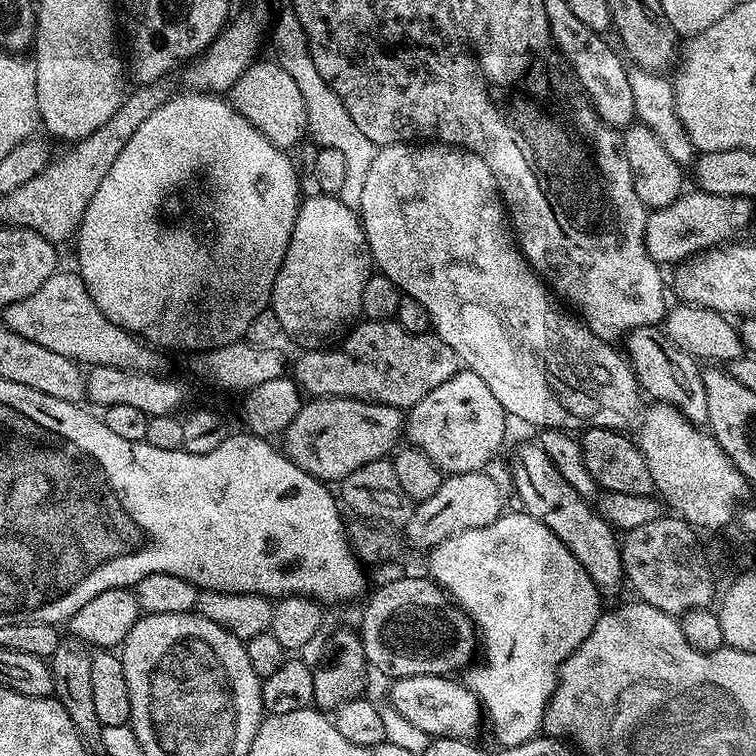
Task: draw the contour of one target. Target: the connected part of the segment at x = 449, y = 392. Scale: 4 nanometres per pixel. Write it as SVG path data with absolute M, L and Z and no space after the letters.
M461 370L453 374L438 390L430 390L422 402L407 409L403 435L411 447L422 450L441 472L457 476L467 472L483 472L488 463L505 447L504 408L490 394L490 386L478 374Z

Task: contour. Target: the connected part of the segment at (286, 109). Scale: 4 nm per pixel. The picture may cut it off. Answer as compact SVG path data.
M271 59L262 60L252 63L233 82L230 89L230 103L238 110L238 114L242 114L246 122L253 124L275 148L287 150L305 139L308 131L306 104L302 102L302 93L298 91L294 78L286 74L282 65Z

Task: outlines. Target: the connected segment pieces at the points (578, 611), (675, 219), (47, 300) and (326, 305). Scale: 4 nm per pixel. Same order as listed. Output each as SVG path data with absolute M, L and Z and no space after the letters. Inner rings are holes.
M523 510L515 511L505 511L497 520L490 522L490 526L482 526L474 530L466 530L462 534L454 534L450 538L446 538L446 542L442 542L437 548L431 549L427 553L427 575L448 593L449 597L476 625L479 639L482 641L484 665L481 668L476 668L477 666L469 667L463 673L462 680L467 685L467 688L480 699L483 711L486 713L487 723L488 720L492 723L492 736L497 740L495 743L501 748L518 746L522 742L533 739L541 731L544 707L548 704L548 699L552 696L553 689L556 688L556 677L560 665L587 638L590 630L594 630L602 611L602 605L600 605L602 593L599 588L594 586L590 574L586 574L586 570L582 570L582 562L578 562L578 558L574 558L574 554L570 554L570 550L566 550L566 546L562 546L562 542L558 542L556 535L537 516L531 516L531 514Z
M703 190L685 191L677 200L670 202L670 206L662 206L648 212L648 221L644 227L644 245L650 258L661 266L672 264L675 260L685 261L693 254L711 250L725 242L731 241L752 220L753 201L746 196L719 196L713 192Z
M57 270L30 298L22 298L22 302L3 309L2 323L14 334L38 342L38 346L46 346L46 350L54 350L54 354L62 354L62 358L75 360L81 366L117 368L123 372L139 372L141 376L167 373L164 372L168 368L164 357L167 355L107 320L75 271Z
M312 194L312 197L301 199L296 212L296 221L292 237L286 250L286 258L274 278L270 311L278 318L280 331L289 336L304 350L316 350L327 345L328 340L351 316L359 317L362 306L362 290L373 275L374 265L368 254L368 244L364 240L364 224L360 221L357 209L346 206L339 195L326 196Z

